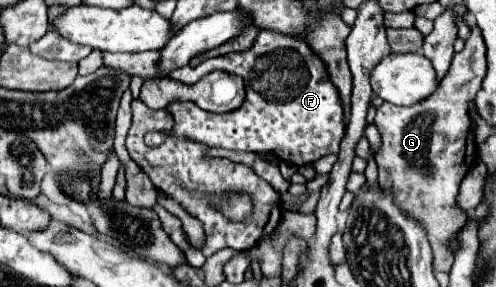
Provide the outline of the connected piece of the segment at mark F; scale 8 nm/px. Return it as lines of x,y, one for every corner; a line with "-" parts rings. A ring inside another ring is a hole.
259,31
255,45
249,51
229,53
223,57
201,61
195,67
185,65
173,71
159,71
159,61
159,51
103,53
103,67
117,69
131,77
141,77
143,81
173,79
185,85
193,85
213,69
223,69
227,73
239,73
247,83
247,97
243,105
231,113
215,115
199,109
191,101
173,101
171,105
167,105
167,111
175,121
173,133
177,137
199,141
207,147
273,153
281,161
297,167
315,163
329,153
339,153
339,141
343,137
343,107
339,93
329,81
323,61
299,37
281,35
275,31
-
255,61
263,61
263,69
257,69
257,75

